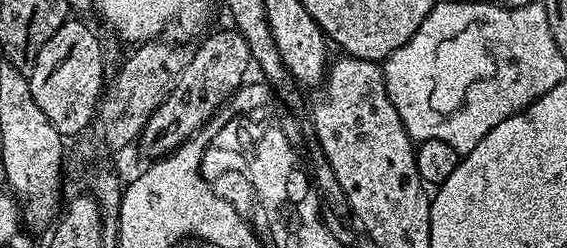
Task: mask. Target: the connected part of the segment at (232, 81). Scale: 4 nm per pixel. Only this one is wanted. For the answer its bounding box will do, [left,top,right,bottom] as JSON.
[140,28,252,158]

